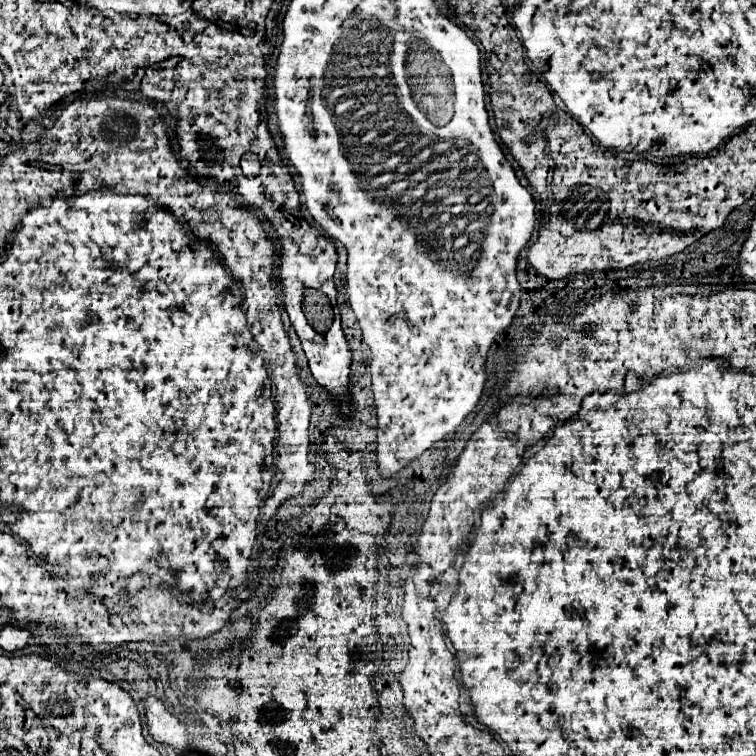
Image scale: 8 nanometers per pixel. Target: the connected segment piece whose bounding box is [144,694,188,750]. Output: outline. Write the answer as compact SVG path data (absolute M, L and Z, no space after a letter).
M148 694L144 700L144 706L146 706L146 724L154 740L170 744L178 750L186 750L188 748L186 728L180 724L180 720L172 712L166 710L162 700Z

